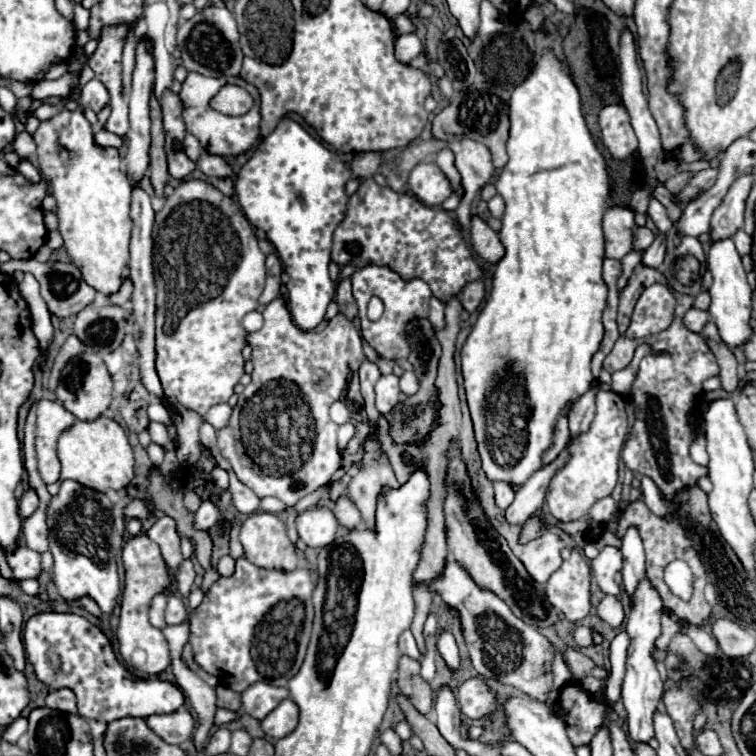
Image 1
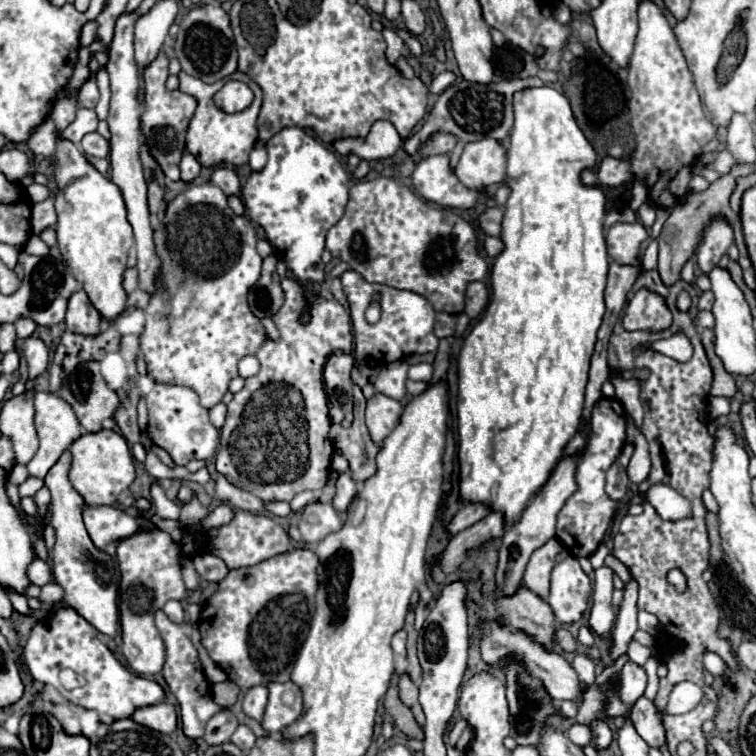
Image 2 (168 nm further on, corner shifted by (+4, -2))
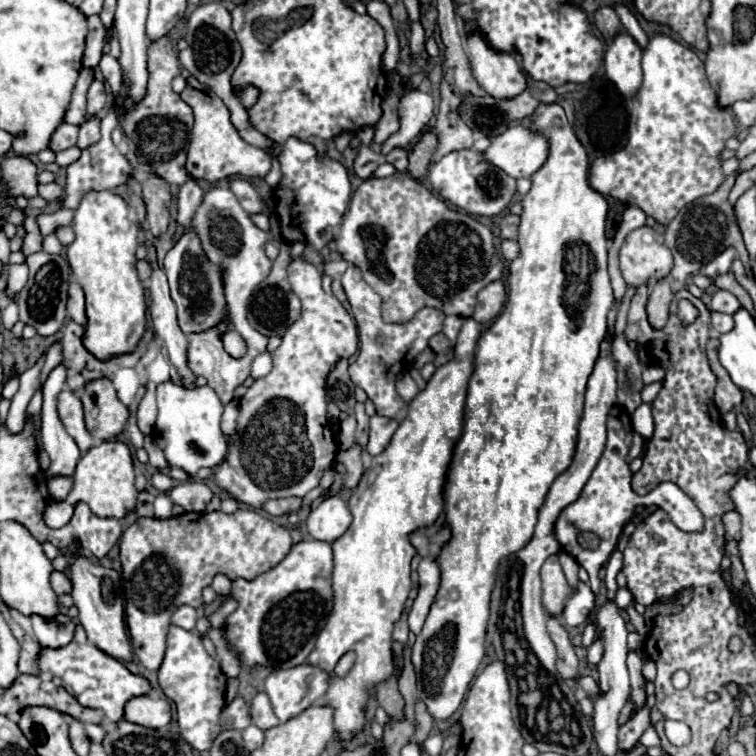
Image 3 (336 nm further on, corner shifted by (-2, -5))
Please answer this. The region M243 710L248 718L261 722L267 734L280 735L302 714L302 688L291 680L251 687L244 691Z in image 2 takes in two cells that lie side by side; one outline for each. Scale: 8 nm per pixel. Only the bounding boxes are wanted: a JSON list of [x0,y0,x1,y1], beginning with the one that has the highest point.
[[261,682,303,735],[243,684,268,722]]

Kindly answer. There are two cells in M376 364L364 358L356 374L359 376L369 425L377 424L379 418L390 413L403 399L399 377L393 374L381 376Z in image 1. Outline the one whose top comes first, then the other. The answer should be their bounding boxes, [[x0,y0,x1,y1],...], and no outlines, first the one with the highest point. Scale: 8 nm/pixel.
[[356,358,383,425],[375,374,403,415]]

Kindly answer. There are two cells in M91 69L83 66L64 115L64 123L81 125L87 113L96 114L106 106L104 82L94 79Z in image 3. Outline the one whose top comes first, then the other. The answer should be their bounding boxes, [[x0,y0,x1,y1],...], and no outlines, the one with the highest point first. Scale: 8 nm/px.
[[64,66,93,125],[87,79,107,114]]

